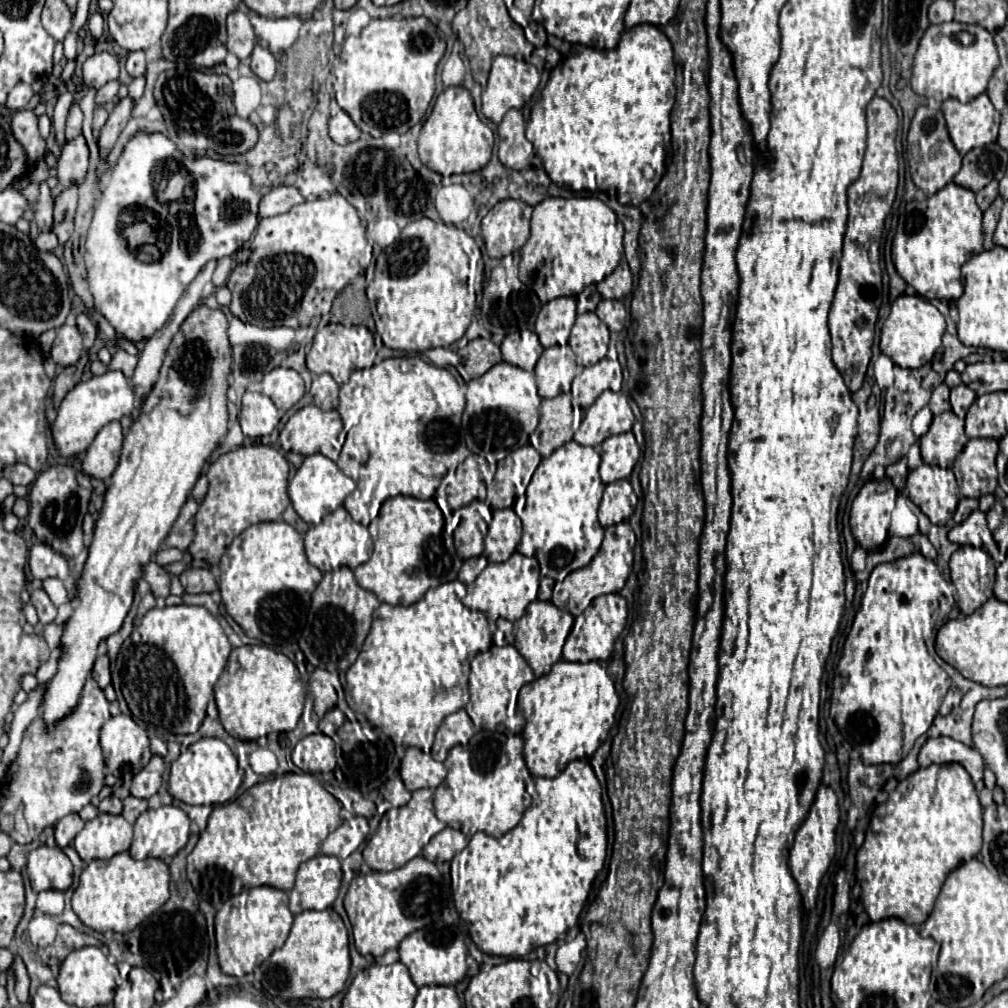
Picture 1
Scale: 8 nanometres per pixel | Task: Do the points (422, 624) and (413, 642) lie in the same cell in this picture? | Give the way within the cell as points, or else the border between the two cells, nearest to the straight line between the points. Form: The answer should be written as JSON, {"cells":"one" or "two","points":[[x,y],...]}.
{"cells":"one","points":[[415,632]]}

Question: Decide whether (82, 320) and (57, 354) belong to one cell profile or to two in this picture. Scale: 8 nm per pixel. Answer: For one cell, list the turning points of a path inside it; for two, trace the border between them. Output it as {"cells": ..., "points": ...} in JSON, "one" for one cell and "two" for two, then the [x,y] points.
{"cells":"two","points":[[74,323],[77,325],[77,328],[81,333],[84,342],[85,352]]}

